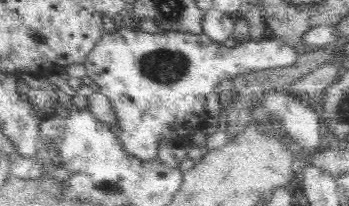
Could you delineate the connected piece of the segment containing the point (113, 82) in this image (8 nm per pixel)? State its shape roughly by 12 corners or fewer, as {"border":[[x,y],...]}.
{"border":[[105,33],[84,60],[143,161],[238,74],[292,65],[276,39]]}

